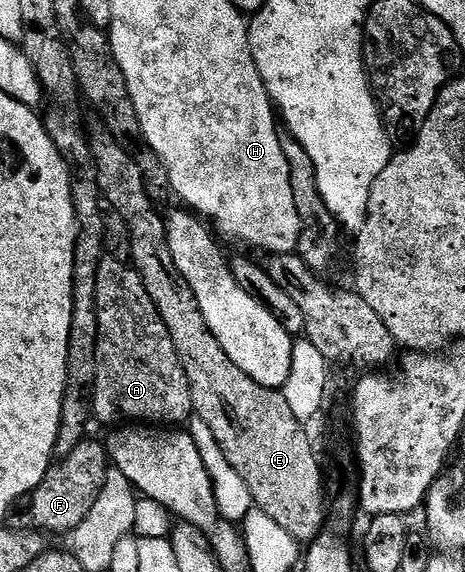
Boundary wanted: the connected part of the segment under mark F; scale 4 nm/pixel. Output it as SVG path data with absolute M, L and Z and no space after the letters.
M101 439L92 440L76 446L70 456L51 463L40 486L34 489L32 501L34 500L35 529L46 534L51 534L50 532L69 534L72 530L76 530L76 526L80 526L80 522L84 522L84 518L88 518L88 510L92 510L104 486L108 467L105 443Z

